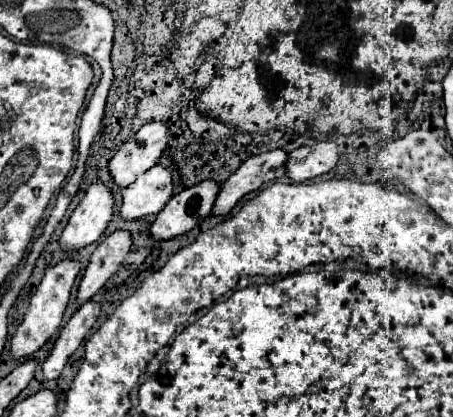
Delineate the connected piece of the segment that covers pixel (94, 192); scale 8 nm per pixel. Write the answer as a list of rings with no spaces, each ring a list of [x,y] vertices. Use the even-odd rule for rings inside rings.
[[[94,181],[58,239],[62,253],[72,253],[96,243],[112,219],[112,209],[114,197],[110,189],[100,181]]]

